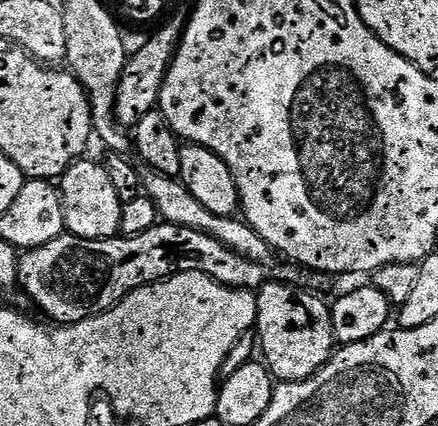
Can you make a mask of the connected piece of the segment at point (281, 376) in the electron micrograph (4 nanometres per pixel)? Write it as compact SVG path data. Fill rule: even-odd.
M266 284L256 291L257 320L255 335L261 341L261 354L270 374L277 382L303 382L315 376L328 363L335 353L333 337L333 311L330 303L324 302L324 297L310 292L297 284Z

